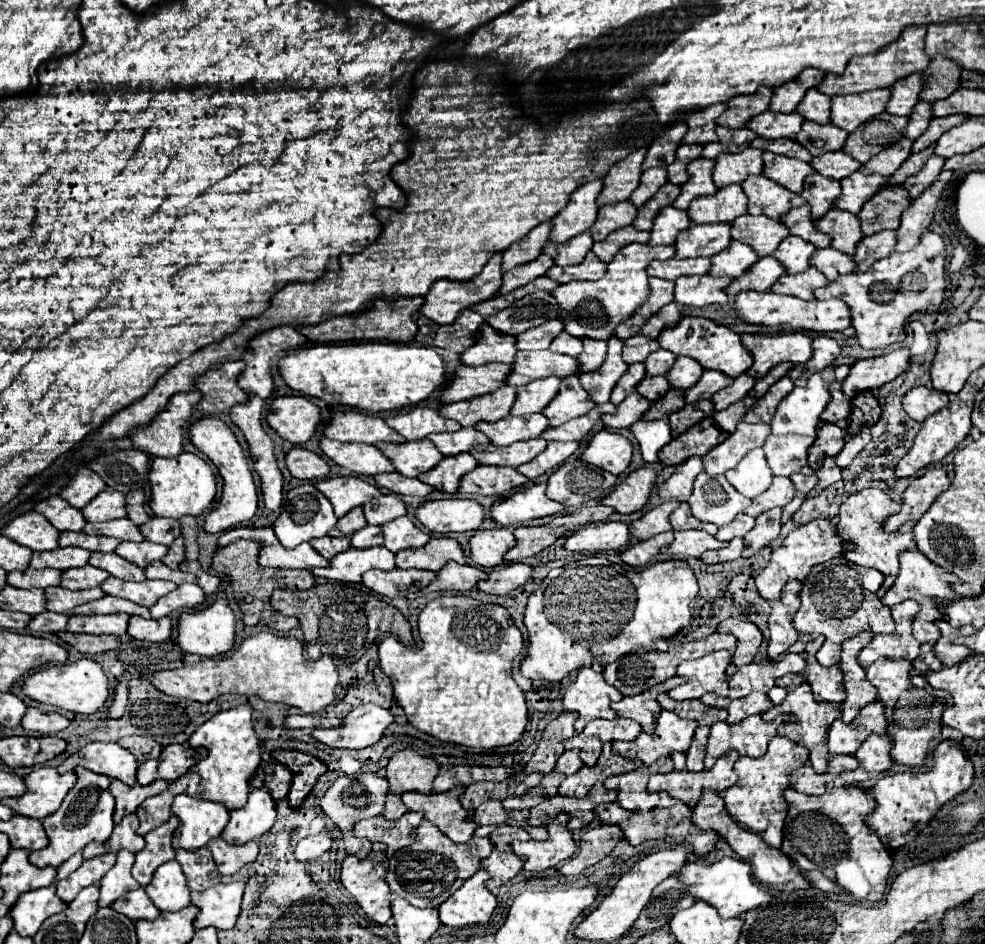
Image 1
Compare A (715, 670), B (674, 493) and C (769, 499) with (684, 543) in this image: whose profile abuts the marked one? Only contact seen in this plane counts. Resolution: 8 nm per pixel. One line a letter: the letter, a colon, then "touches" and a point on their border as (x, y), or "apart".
A: apart
B: apart
C: apart

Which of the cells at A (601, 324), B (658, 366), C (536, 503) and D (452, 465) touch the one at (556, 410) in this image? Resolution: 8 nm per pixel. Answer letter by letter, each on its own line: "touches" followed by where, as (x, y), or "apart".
A: apart
B: apart
C: apart
D: apart

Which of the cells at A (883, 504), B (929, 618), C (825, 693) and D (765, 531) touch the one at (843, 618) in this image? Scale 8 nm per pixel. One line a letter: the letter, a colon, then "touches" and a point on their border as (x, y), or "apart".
A: touches (867, 567)
B: touches (884, 604)
C: touches (822, 664)
D: apart

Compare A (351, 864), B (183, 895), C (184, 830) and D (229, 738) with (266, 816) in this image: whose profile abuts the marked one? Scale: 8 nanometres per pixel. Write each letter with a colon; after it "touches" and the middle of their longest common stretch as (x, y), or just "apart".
A: apart
B: apart
C: touches (226, 824)
D: touches (245, 803)

